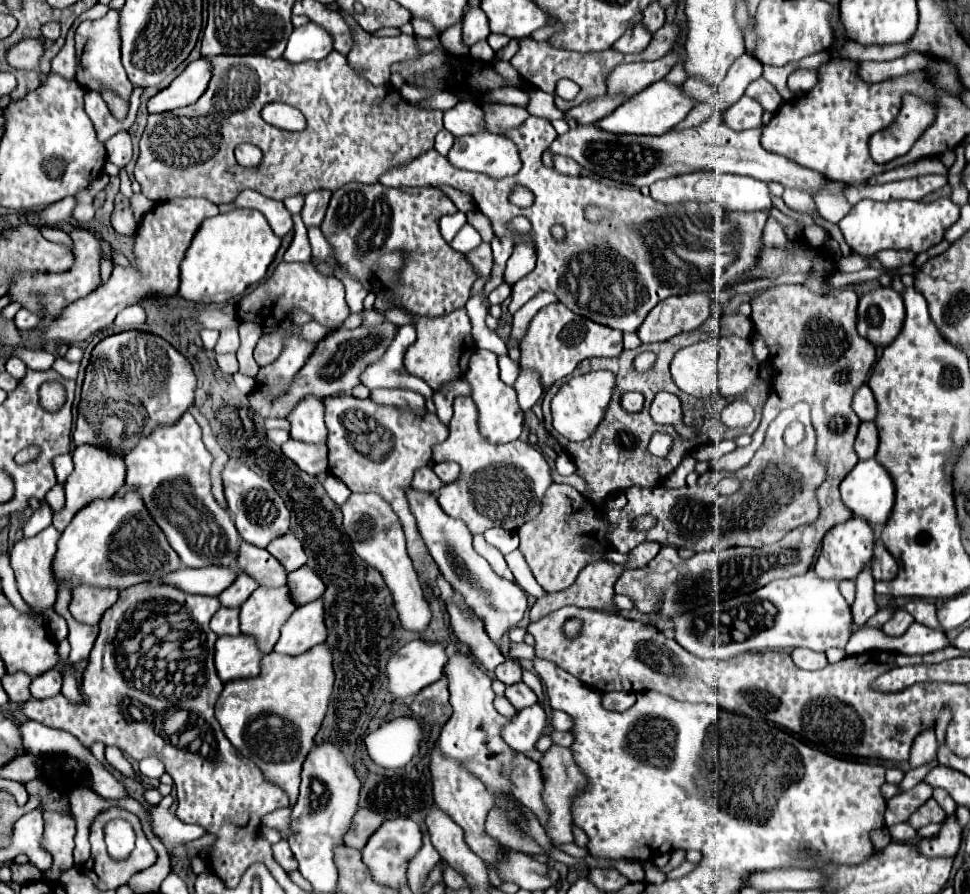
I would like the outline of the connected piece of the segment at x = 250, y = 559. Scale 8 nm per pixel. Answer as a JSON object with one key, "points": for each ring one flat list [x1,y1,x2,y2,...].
{"points":[[241,541,239,545,237,565,241,573,249,573,249,577,253,577,259,585,281,587,287,581,287,573,283,571,283,565,275,561,275,557,271,557,267,549,259,549,245,541]]}

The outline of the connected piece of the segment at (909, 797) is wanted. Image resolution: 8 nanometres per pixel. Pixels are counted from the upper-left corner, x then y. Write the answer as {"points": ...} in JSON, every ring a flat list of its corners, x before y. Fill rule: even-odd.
{"points":[[921,781,911,791,905,791,901,795,889,799,887,801,887,811,885,811,887,827,907,821,913,811,917,811,927,799,931,799,931,793,933,793,931,785,925,785,925,781]]}

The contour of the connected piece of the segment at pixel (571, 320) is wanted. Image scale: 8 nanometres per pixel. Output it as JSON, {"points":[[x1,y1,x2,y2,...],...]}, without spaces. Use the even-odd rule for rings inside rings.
{"points":[[561,303,543,307,531,321,521,345,521,369,535,369,541,375,543,387,551,387,555,381,573,373,577,363,589,357,617,357,623,351,621,333,617,329,593,323,581,315,575,315]]}

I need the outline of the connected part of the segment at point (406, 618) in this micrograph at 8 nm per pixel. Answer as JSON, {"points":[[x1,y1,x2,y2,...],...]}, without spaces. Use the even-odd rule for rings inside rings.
{"points":[[353,493,347,505,341,507,341,511,343,511,343,529,351,539,355,553,363,561,367,561,373,569,377,569,383,575,387,587,391,589,395,609,399,613,403,629,423,633,429,627,431,609,429,603,423,599,417,571,413,569,413,563,405,551,403,529,399,525,399,519,391,511,391,507,375,493]]}

